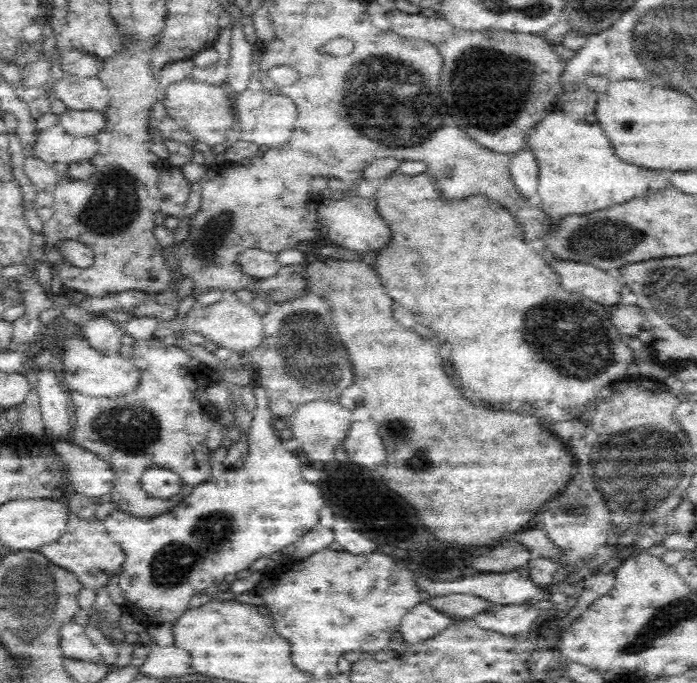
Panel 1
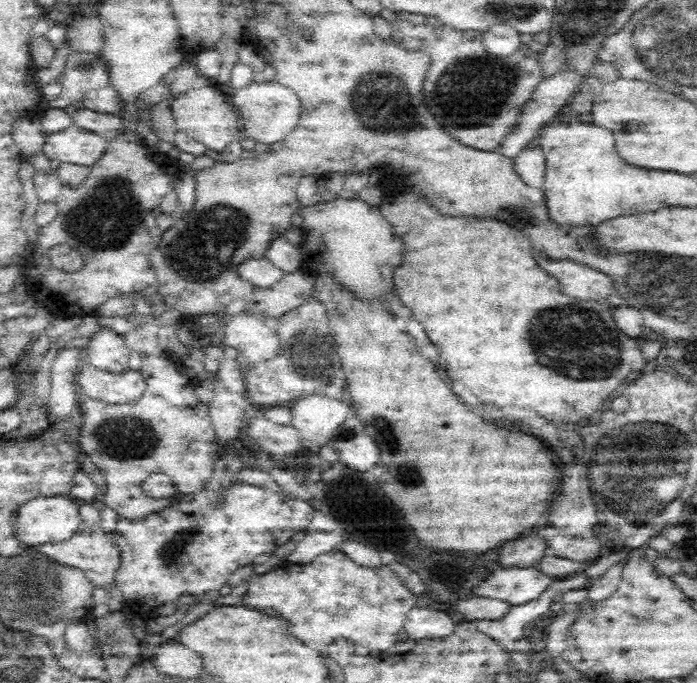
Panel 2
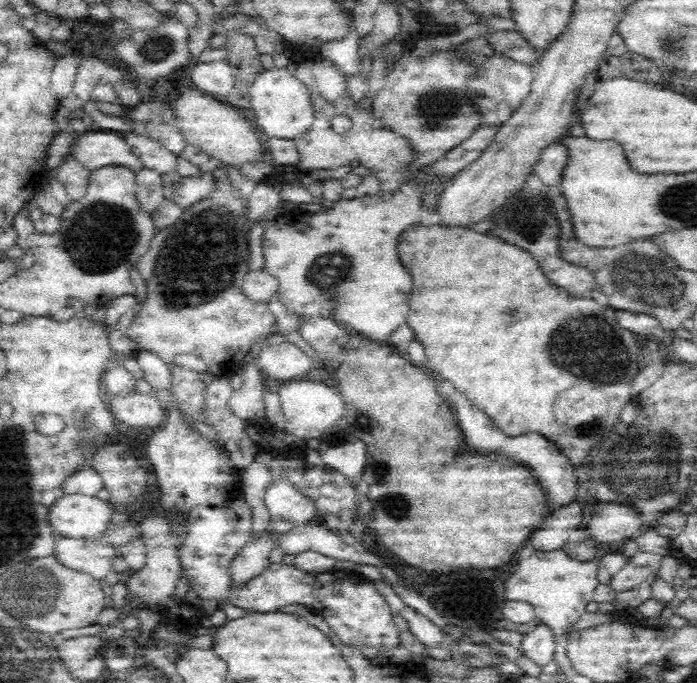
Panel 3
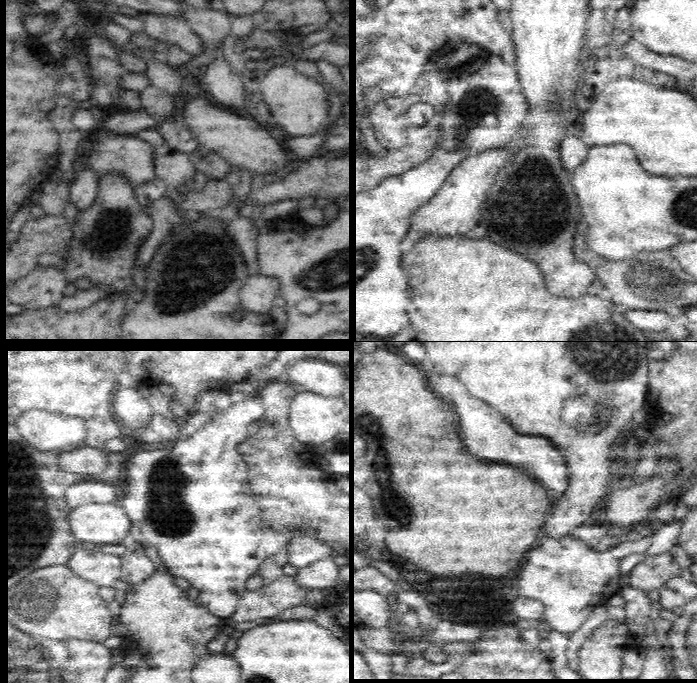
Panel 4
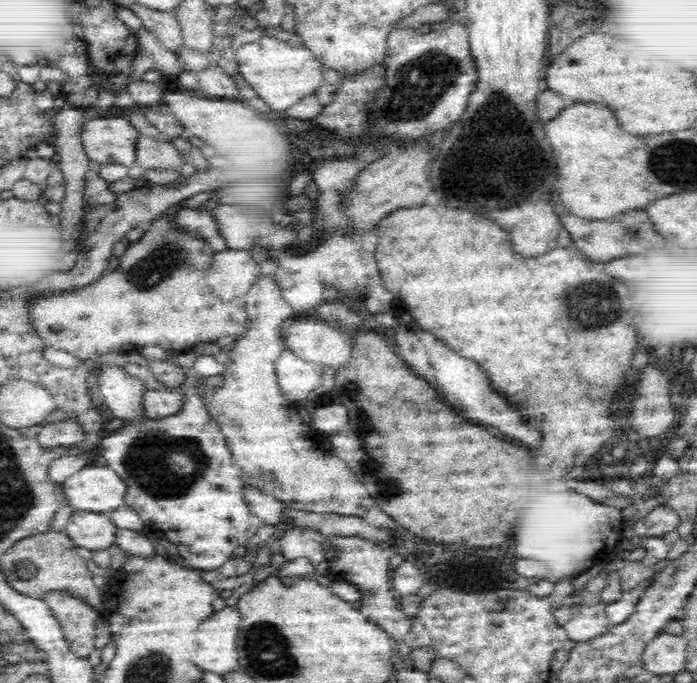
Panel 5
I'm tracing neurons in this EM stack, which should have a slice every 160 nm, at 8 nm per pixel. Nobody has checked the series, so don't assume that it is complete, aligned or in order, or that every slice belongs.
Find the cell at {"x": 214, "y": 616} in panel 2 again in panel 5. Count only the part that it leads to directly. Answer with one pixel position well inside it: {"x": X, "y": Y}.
{"x": 296, "y": 640}

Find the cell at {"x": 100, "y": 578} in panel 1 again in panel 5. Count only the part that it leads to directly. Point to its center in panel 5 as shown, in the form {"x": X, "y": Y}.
{"x": 92, "y": 531}

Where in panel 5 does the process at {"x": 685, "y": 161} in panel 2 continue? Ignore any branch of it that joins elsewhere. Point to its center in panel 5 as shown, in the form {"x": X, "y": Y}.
{"x": 649, "y": 96}

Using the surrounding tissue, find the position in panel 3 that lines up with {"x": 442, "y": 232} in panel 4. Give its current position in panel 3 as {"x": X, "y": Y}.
{"x": 435, "y": 233}

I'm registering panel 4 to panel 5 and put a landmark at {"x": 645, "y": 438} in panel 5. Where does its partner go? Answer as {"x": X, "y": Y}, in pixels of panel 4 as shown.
{"x": 658, "y": 487}

